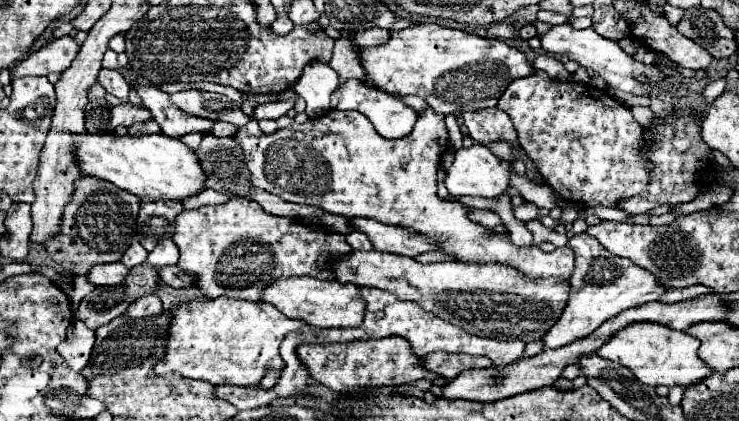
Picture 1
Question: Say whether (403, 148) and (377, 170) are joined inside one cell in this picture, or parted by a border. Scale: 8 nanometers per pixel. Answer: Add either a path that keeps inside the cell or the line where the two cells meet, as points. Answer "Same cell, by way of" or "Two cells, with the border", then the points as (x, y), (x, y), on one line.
Same cell, by way of (388, 158)

